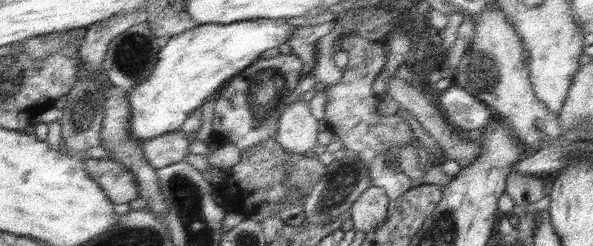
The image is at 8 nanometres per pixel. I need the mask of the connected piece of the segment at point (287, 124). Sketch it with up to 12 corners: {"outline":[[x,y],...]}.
{"outline":[[311,94],[283,109],[274,140],[290,154],[312,154],[318,142]]}

